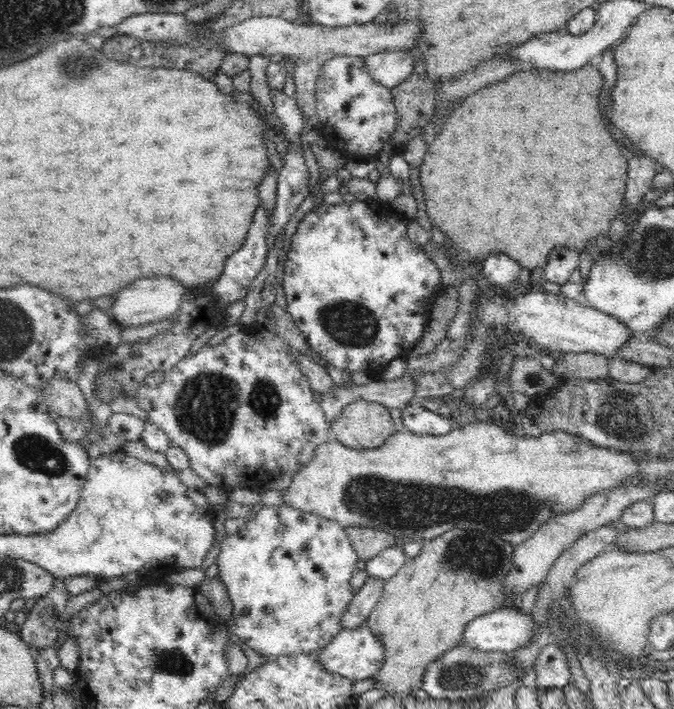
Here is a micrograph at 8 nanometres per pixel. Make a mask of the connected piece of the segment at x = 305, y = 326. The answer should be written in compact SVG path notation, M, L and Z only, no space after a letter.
M328 201L306 213L299 222L297 231L292 236L290 250L288 250L287 261L282 266L283 281L281 286L286 297L286 310L290 312L296 326L303 332L307 344L313 352L317 352L321 358L327 360L330 365L350 372L366 372L375 377L382 372L390 360L400 357L405 361L412 355L412 349L430 321L430 306L435 297L439 296L445 288L440 278L440 269L436 263L428 259L428 255L422 250L421 245L412 242L406 233L406 225L412 220L406 215L397 214L389 205L381 202L349 202L334 204L332 206L332 218L336 226L330 226L330 203Z

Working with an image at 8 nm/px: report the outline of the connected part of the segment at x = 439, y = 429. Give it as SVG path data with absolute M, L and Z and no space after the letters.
M418 404L408 405L402 410L402 424L404 430L419 435L442 436L452 430L450 421L442 415L420 407Z

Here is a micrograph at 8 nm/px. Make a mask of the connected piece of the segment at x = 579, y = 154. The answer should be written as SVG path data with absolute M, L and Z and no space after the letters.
M596 61L585 64L578 70L568 72L540 69L520 70L503 82L489 85L487 88L468 95L458 105L458 108L451 112L443 124L442 130L432 144L429 144L428 152L419 166L419 180L427 215L433 226L438 226L438 230L444 232L454 243L452 254L447 254L448 258L454 258L454 262L463 267L464 264L474 264L478 259L482 264L486 260L486 256L490 256L490 254L508 254L523 268L544 267L548 255L556 249L556 246L572 246L571 249L582 252L592 238L596 240L596 236L600 236L602 232L606 232L610 228L610 223L618 216L625 200L628 159L618 148L620 145L610 138L608 130L600 122L598 100L602 88L604 88L604 79L598 71Z

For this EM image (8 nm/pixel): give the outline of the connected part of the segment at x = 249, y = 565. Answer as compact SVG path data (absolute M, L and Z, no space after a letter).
M284 504L280 506L264 506L262 510L258 511L256 517L248 520L237 533L230 534L230 536L224 538L224 541L221 543L220 554L217 557L217 565L220 570L218 577L226 587L229 599L233 604L233 616L226 622L232 633L242 642L242 645L252 648L255 653L258 652L266 657L311 652L320 653L325 646L328 646L344 630L342 629L341 616L345 608L350 604L352 597L356 594L350 588L350 578L356 570L358 559L360 559L358 553L354 551L354 547L350 539L348 539L345 530L342 525L334 520L327 520L322 516L311 514L311 512L298 511Z

